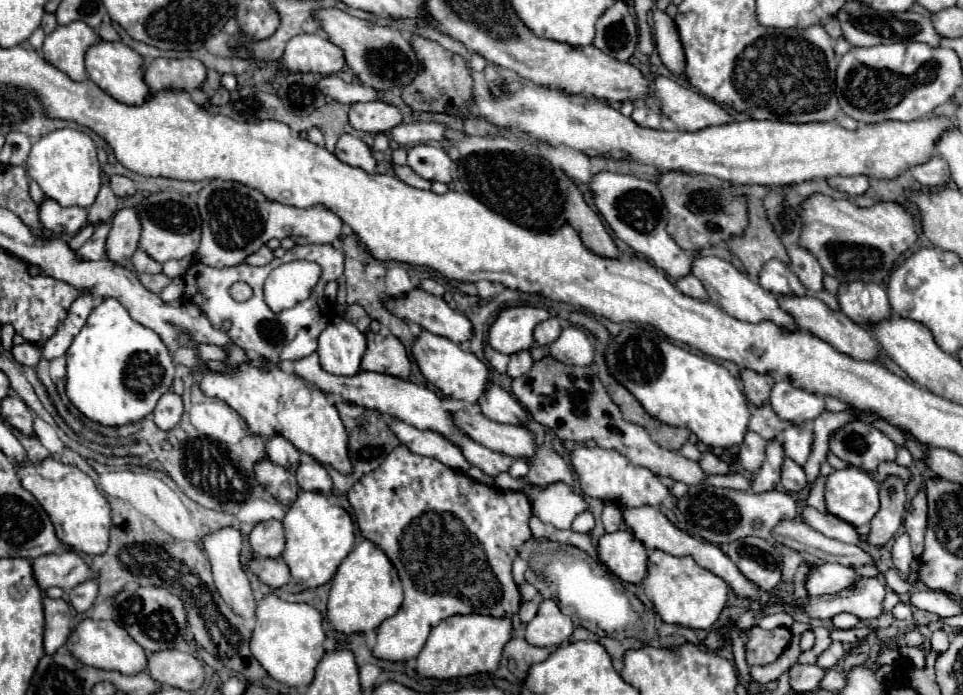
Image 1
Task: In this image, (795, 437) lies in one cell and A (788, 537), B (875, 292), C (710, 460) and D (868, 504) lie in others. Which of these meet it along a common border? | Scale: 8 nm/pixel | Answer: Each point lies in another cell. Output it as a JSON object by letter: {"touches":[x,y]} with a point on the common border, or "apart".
{"A":"apart","B":"apart","C":"apart","D":"apart"}

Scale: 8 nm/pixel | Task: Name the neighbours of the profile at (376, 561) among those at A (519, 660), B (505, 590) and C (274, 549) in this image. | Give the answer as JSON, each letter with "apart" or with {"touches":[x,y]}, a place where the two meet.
{"A":"apart","B":{"touches":[397,576]},"C":"apart"}

